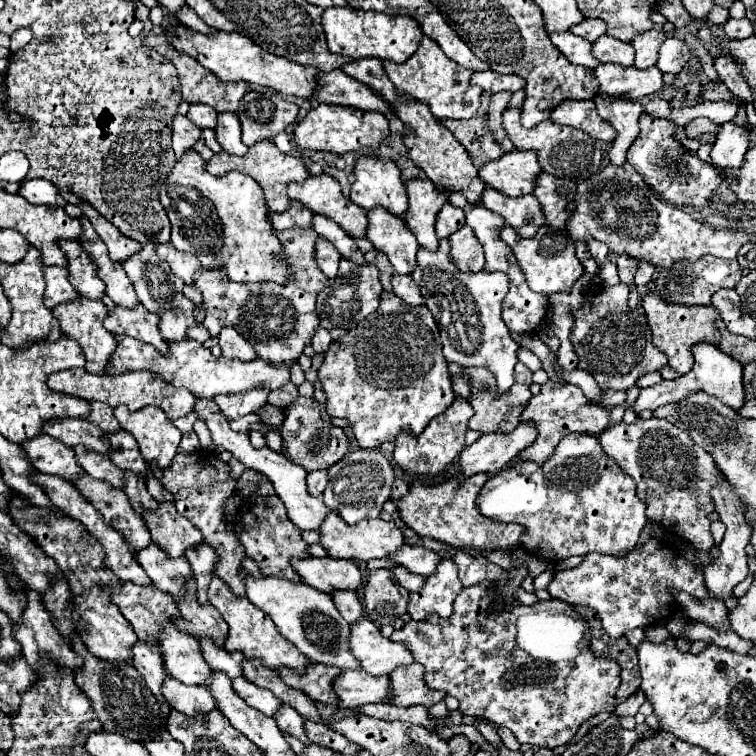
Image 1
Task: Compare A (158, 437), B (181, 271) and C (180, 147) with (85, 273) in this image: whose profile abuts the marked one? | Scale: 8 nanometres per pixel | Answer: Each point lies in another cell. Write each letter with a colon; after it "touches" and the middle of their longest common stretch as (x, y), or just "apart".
A: apart
B: apart
C: apart

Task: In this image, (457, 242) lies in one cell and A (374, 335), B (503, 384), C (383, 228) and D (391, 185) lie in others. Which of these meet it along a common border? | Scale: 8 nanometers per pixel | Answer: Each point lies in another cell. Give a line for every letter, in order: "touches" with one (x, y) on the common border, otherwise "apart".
A: apart
B: touches (457, 267)
C: apart
D: apart

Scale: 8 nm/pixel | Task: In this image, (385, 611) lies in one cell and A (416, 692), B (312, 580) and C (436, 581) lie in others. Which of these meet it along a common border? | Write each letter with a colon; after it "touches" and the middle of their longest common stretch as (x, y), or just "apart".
A: apart
B: touches (362, 587)
C: touches (407, 602)

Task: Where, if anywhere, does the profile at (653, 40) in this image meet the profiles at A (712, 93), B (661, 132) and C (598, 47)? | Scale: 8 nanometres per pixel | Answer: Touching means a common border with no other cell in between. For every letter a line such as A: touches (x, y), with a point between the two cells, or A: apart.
A: apart
B: apart
C: touches (634, 52)

